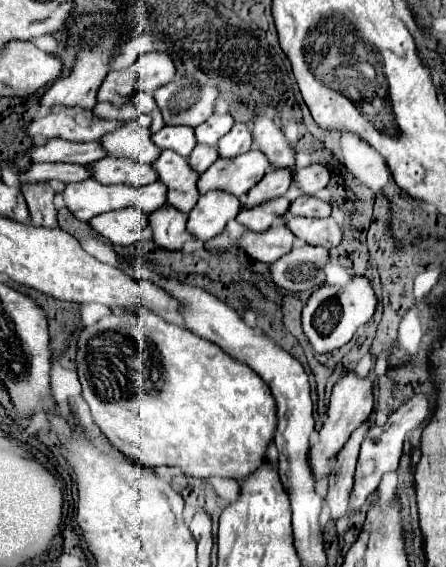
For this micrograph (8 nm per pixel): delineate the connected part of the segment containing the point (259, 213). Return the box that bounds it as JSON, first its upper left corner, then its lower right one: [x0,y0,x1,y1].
[236,195,290,231]

